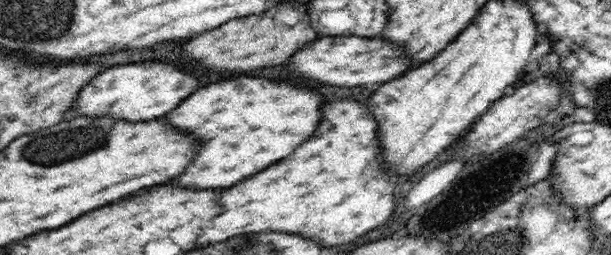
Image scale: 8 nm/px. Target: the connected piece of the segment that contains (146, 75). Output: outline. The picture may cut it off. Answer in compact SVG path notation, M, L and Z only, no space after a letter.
M130 63L116 65L94 77L73 103L68 117L78 115L110 115L114 119L126 121L146 121L170 113L184 101L194 87L198 87L198 77L194 73L182 71L168 63Z

